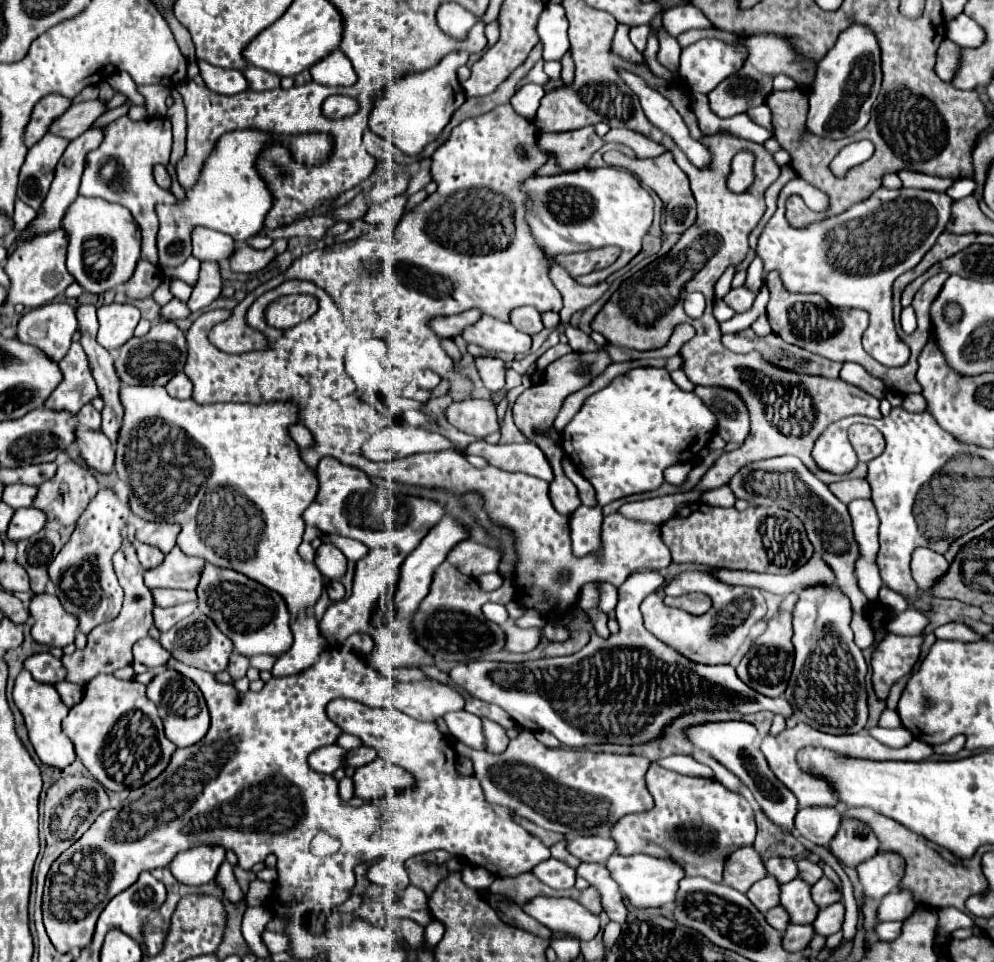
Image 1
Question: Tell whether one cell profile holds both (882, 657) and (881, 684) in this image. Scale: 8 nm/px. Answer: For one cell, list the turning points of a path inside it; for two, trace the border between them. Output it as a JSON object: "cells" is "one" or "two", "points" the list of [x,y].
{"cells":"one","points":[[879,682]]}

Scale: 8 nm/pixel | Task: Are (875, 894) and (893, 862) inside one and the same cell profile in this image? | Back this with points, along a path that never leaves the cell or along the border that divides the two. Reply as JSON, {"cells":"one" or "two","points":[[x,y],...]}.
{"cells":"one","points":[[885,887]]}

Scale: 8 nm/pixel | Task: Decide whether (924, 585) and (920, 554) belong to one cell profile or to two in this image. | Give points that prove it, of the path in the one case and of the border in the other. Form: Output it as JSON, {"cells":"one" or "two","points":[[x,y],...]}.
{"cells":"one","points":[[924,570]]}

